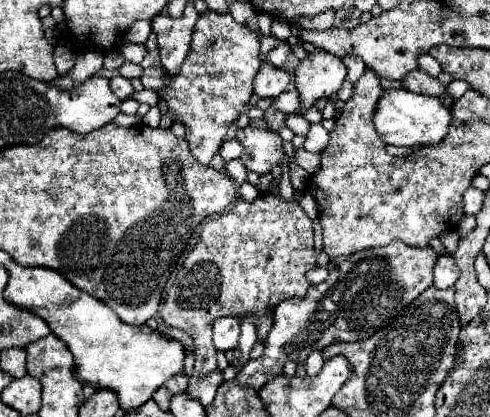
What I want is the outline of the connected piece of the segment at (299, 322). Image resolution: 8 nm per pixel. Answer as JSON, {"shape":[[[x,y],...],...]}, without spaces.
{"shape":[[[397,240],[389,246],[331,260],[325,282],[311,284],[305,298],[283,300],[275,306],[275,324],[263,342],[263,354],[257,360],[249,360],[237,372],[235,380],[259,392],[265,382],[283,372],[287,360],[305,362],[315,348],[327,348],[339,342],[361,342],[373,336],[433,284],[435,260],[437,254],[433,248],[417,248]]]}

